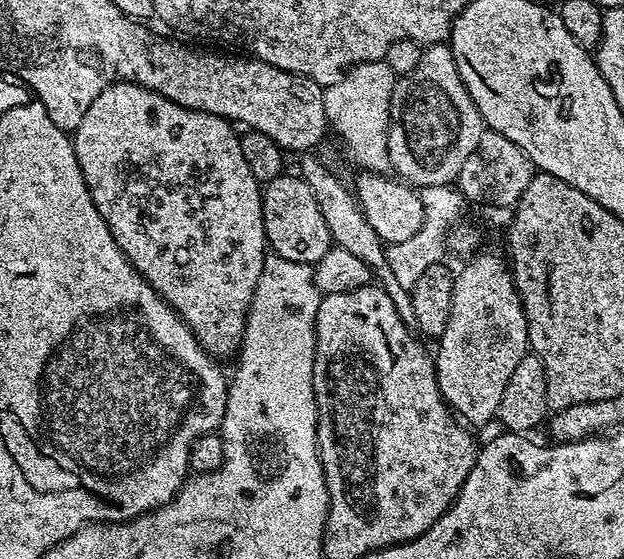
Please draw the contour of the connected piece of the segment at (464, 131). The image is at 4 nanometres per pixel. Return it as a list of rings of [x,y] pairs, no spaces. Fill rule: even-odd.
[[[443,42],[441,44],[431,44],[423,51],[422,61],[420,66],[408,78],[410,89],[406,92],[406,97],[401,97],[400,108],[402,104],[402,113],[397,113],[396,118],[390,121],[390,133],[388,134],[388,156],[390,158],[390,165],[393,171],[398,171],[397,175],[401,177],[405,183],[411,186],[417,186],[419,189],[431,188],[432,186],[444,186],[445,184],[453,185],[458,179],[458,175],[464,170],[464,162],[468,162],[468,158],[476,150],[476,146],[480,142],[484,125],[482,123],[482,115],[478,113],[476,102],[472,102],[472,98],[468,94],[468,90],[464,86],[464,82],[460,78],[460,70],[456,66],[456,58],[454,52],[451,50],[449,43]]]

